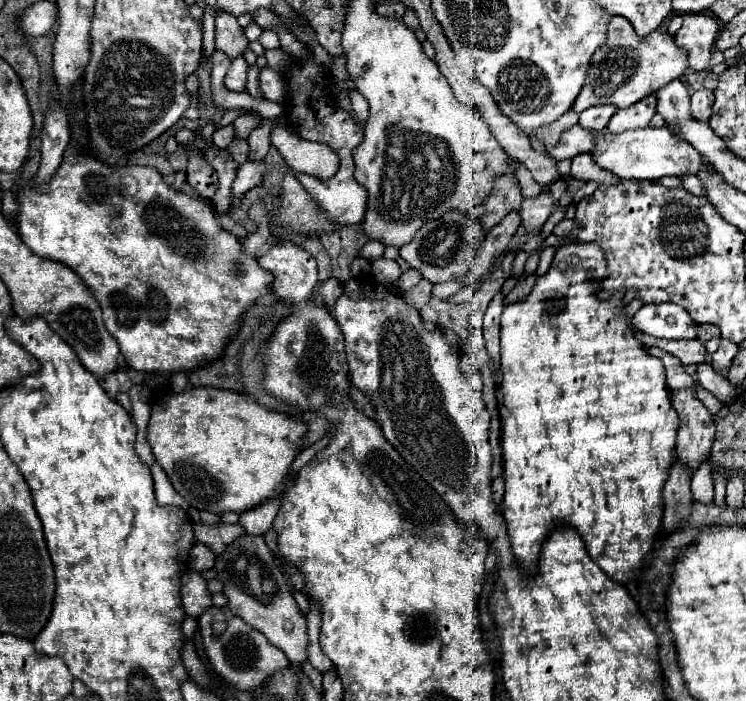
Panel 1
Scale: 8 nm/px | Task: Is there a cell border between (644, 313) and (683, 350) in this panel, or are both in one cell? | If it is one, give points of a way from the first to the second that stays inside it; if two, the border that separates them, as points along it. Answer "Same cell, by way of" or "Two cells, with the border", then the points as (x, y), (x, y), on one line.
Two cells, with the border (634, 330), (642, 331), (647, 335), (652, 335), (653, 337), (659, 339), (696, 339)

